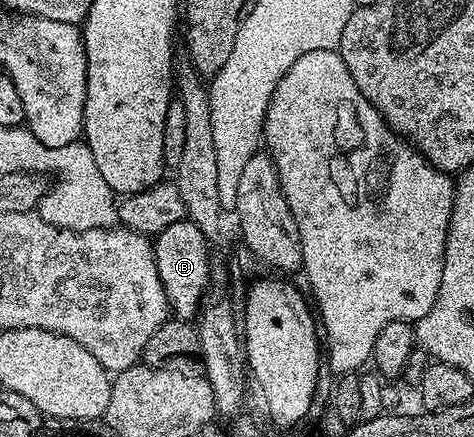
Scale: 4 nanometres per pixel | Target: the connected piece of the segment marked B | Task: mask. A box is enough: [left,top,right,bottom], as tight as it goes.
[153,220,210,320]

